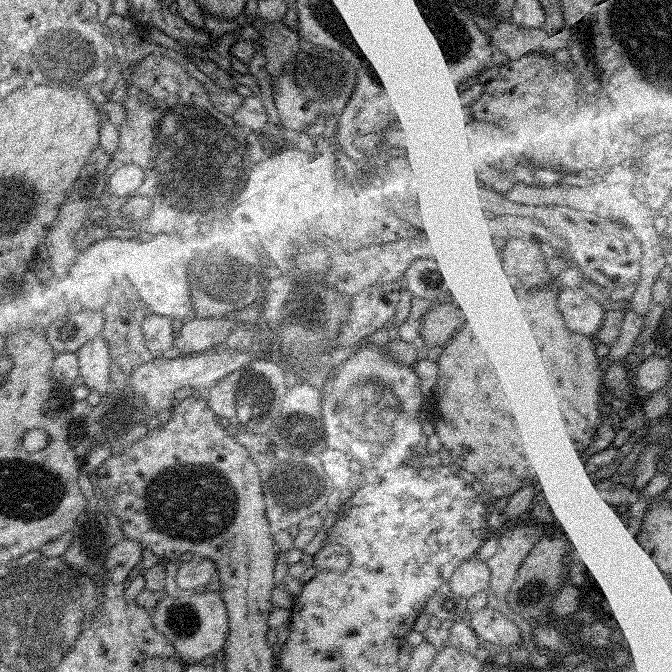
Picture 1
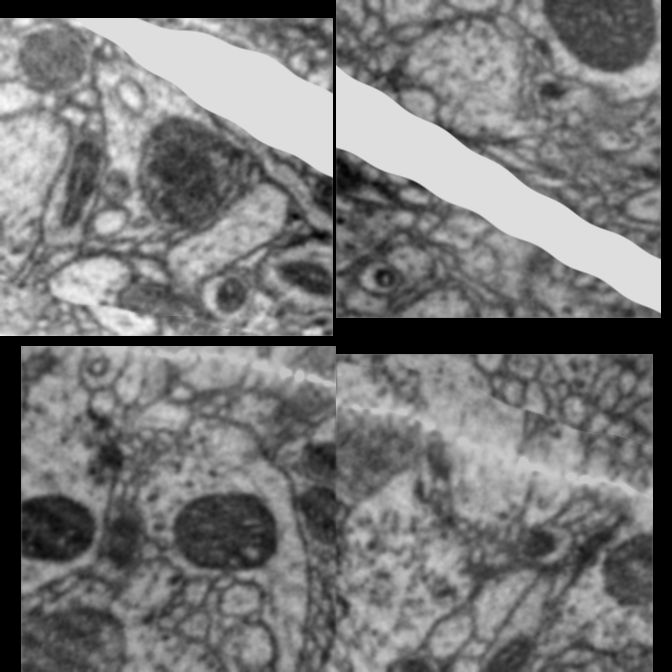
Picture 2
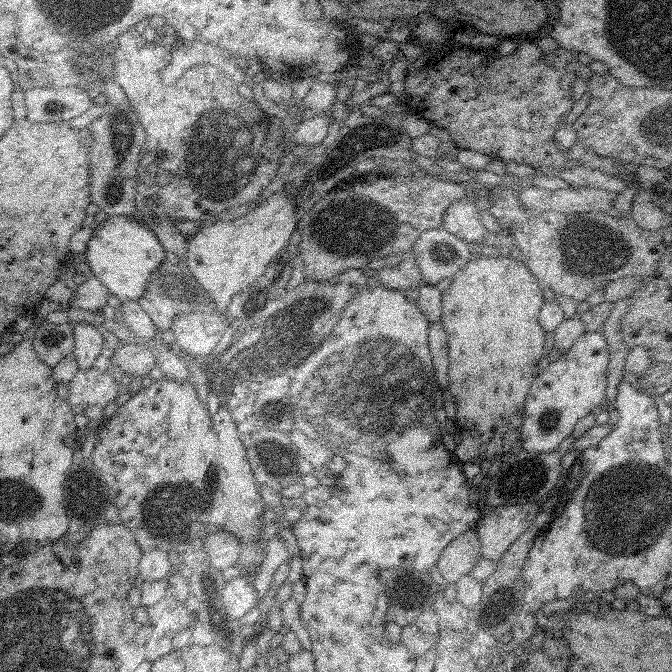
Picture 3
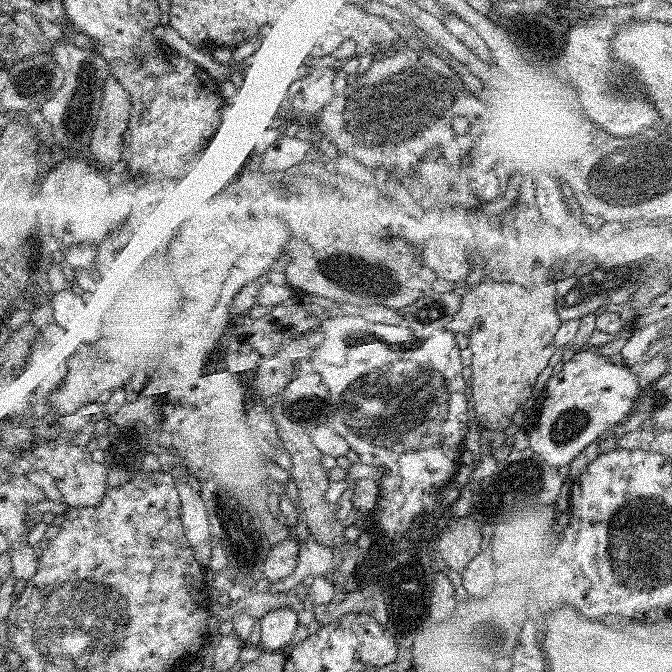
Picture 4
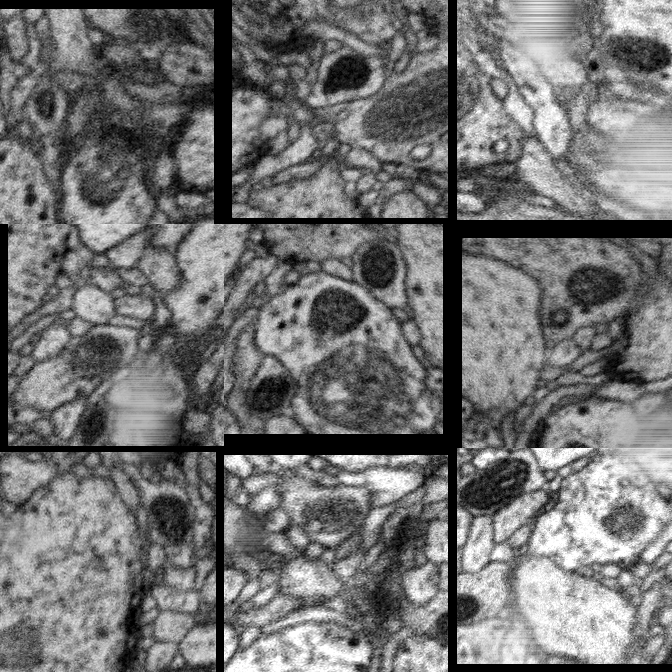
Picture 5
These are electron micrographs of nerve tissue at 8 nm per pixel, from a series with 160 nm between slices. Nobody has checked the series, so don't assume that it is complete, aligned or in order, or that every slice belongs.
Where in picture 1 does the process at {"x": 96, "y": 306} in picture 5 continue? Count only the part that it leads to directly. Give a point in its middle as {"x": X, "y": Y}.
{"x": 94, "y": 358}

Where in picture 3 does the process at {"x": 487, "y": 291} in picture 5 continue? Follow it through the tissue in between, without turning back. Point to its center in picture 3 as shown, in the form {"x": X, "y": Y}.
{"x": 496, "y": 345}

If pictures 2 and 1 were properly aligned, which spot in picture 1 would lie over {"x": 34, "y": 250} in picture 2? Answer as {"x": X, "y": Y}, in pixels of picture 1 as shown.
{"x": 43, "y": 230}

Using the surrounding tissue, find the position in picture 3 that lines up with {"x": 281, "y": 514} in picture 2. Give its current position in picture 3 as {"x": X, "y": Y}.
{"x": 235, "y": 464}

